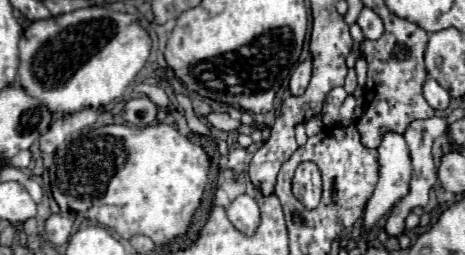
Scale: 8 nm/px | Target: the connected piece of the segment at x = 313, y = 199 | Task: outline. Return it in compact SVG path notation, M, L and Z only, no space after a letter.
M302 162L296 168L292 194L306 208L316 208L318 206L320 194L322 194L322 180L320 180L320 170L318 170L318 166L314 162Z

